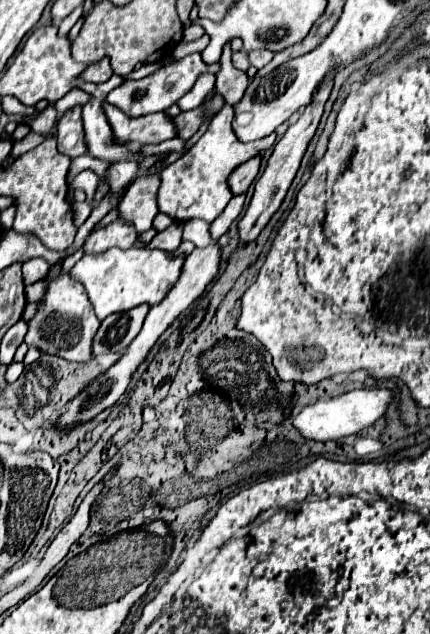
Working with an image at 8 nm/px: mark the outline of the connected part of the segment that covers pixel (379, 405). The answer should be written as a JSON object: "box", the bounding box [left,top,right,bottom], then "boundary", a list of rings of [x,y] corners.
{"box":[294,387,396,441],"boundary":[[[372,387],[372,389],[352,389],[348,393],[342,393],[328,401],[316,401],[308,405],[304,411],[300,411],[294,417],[294,427],[306,437],[314,441],[338,441],[348,435],[356,435],[362,429],[374,425],[378,419],[382,419],[394,401],[396,393],[388,387]]]}

